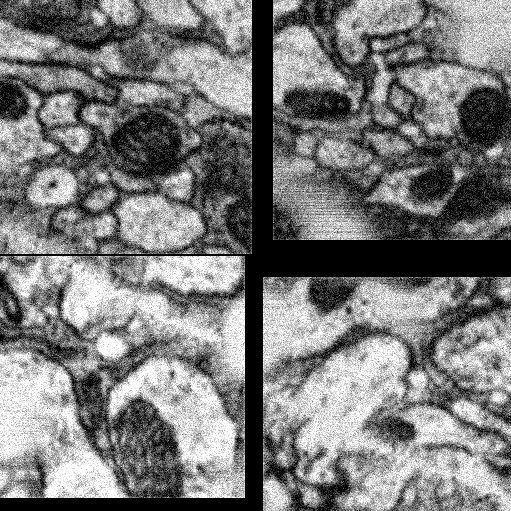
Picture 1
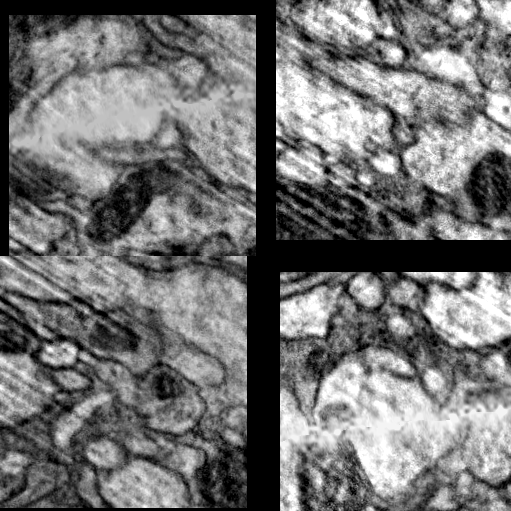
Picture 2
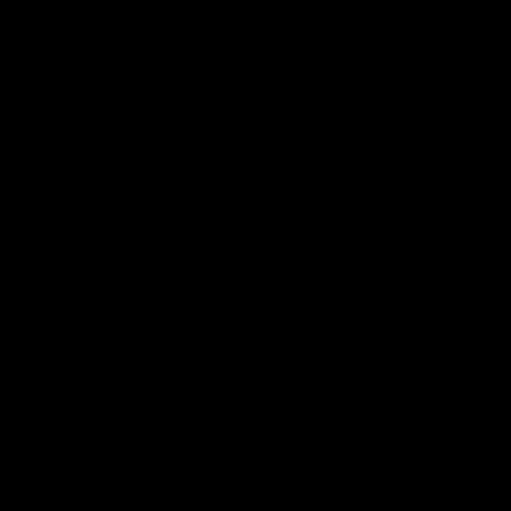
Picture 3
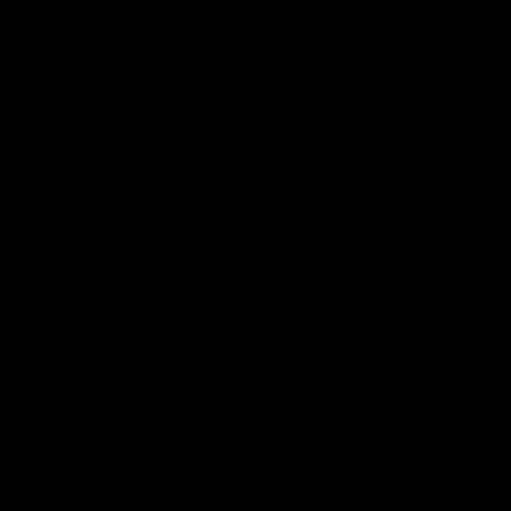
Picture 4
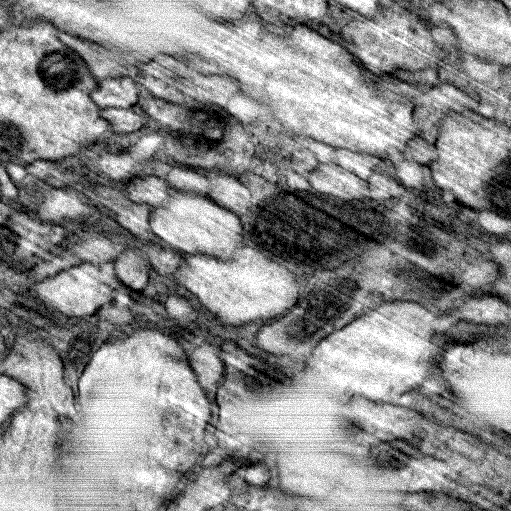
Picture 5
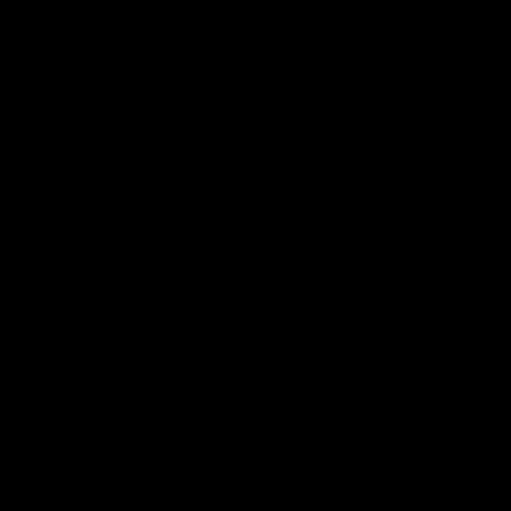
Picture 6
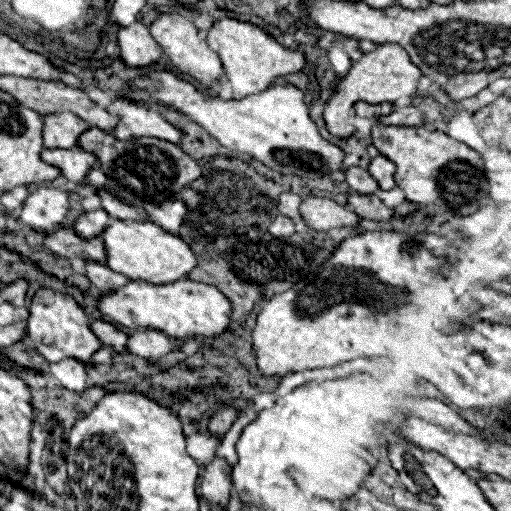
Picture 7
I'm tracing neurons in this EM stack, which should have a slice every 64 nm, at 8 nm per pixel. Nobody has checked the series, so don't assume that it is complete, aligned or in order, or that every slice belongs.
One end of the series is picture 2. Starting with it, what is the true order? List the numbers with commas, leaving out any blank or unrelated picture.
2, 5, 1, 7

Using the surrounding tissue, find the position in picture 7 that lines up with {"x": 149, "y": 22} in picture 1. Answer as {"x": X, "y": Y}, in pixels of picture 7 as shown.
{"x": 161, "y": 54}

